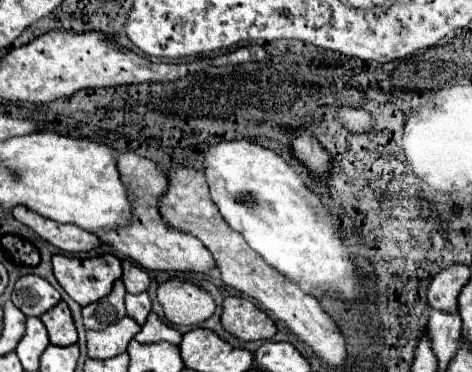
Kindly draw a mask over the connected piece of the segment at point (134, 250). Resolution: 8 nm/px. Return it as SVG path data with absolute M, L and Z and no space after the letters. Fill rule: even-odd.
M129 151L129 153L121 153L117 157L117 169L121 173L125 187L129 189L131 219L125 227L109 229L109 231L99 229L99 231L95 231L95 235L103 243L115 247L121 255L133 259L135 263L139 263L145 269L153 269L153 271L199 271L199 273L213 269L215 267L213 257L203 247L203 243L199 239L195 239L193 235L181 233L177 229L171 229L161 221L159 209L157 209L157 199L163 193L163 189L167 189L167 177L157 171L155 163Z

